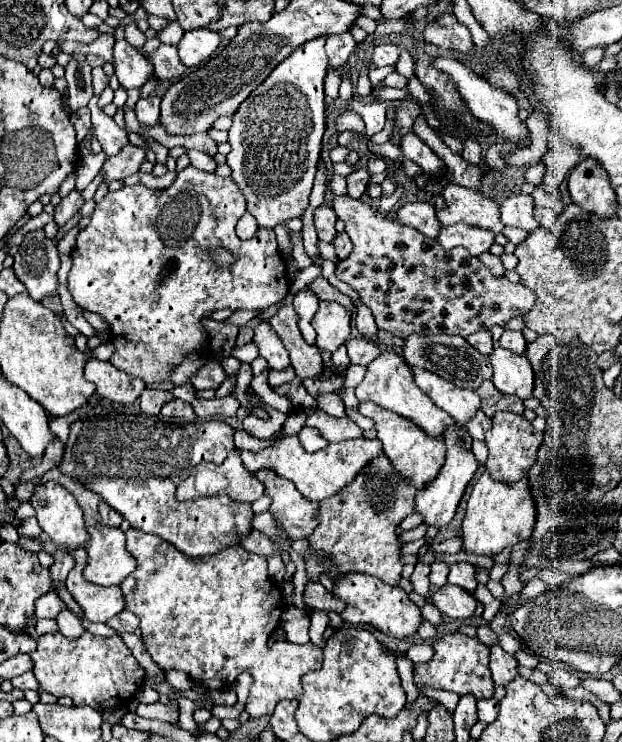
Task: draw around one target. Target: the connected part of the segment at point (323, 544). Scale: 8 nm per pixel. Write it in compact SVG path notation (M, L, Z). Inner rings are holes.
M380 455L354 479L354 483L340 489L330 499L320 501L320 523L318 529L308 537L311 548L304 556L308 579L319 581L320 575L327 571L330 572L330 578L335 577L335 572L324 567L325 555L330 553L336 567L340 567L340 573L368 573L396 587L402 572L402 545L398 543L396 527L406 515L414 513L414 495L416 491L412 491L412 487L404 487L404 483L392 475L392 465L388 463L386 455ZM311 549L320 549L322 556L317 557Z

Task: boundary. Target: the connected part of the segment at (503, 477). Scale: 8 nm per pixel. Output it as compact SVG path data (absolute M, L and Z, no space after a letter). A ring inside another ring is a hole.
M496 413L492 417L492 429L486 433L486 445L488 445L488 461L486 461L486 471L492 475L494 481L512 485L520 481L526 471L534 465L536 461L536 451L542 443L542 433L536 433L522 415L516 413Z

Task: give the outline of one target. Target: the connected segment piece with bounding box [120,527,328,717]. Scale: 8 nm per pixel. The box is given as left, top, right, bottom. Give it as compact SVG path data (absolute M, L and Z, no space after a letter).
M132 527L126 531L126 547L138 561L138 567L126 581L122 581L120 589L126 599L126 609L140 619L142 643L146 647L146 653L162 669L184 671L190 675L190 679L194 679L194 683L198 683L204 689L232 685L240 673L248 671L254 679L250 699L246 705L250 717L270 715L278 701L298 699L302 695L302 675L322 667L320 648L324 648L326 643L326 640L322 639L322 633L328 627L328 617L324 611L310 613L312 624L309 636L312 643L296 645L284 641L274 643L268 649L266 641L270 633L276 629L280 617L280 589L268 577L268 563L264 557L248 553L242 547L228 547L228 551L222 551L222 555L216 557L208 557L208 561L192 559L188 555L182 555L168 541Z

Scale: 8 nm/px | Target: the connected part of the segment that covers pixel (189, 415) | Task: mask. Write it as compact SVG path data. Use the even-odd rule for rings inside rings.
M174 399L174 401L164 403L162 415L164 415L164 417L182 417L182 419L186 419L186 421L194 421L194 419L196 419L194 409L192 409L188 403L180 401L180 399Z

